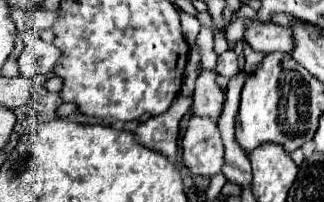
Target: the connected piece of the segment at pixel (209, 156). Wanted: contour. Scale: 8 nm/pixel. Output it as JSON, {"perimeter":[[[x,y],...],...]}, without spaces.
{"perimeter":[[[193,114],[181,146],[183,146],[181,160],[193,174],[211,178],[221,172],[223,142],[221,142],[217,122]]]}

